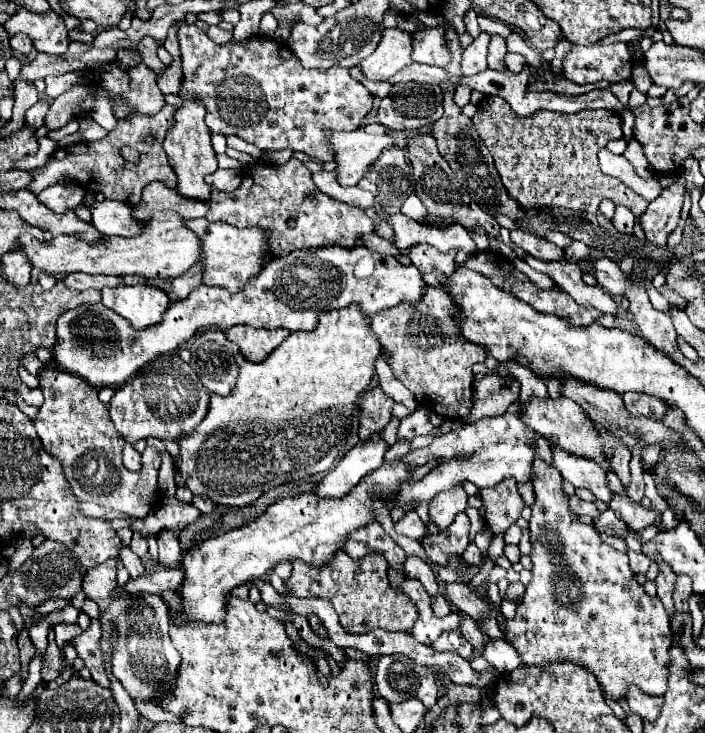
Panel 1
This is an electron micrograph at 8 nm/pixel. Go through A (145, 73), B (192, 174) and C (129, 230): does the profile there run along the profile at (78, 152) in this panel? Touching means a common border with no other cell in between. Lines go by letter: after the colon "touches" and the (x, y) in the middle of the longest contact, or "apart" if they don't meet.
A: touches (142, 114)
B: touches (165, 150)
C: touches (121, 201)

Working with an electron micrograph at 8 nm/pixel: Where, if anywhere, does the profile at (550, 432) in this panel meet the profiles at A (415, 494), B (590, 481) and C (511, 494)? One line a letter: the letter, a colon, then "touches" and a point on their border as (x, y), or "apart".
A: touches (531, 427)
B: touches (579, 455)
C: apart

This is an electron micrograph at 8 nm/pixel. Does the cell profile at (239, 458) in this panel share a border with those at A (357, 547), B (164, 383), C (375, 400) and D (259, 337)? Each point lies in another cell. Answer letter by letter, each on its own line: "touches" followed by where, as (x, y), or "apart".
A: apart
B: touches (200, 421)
C: touches (362, 395)
D: touches (266, 357)

